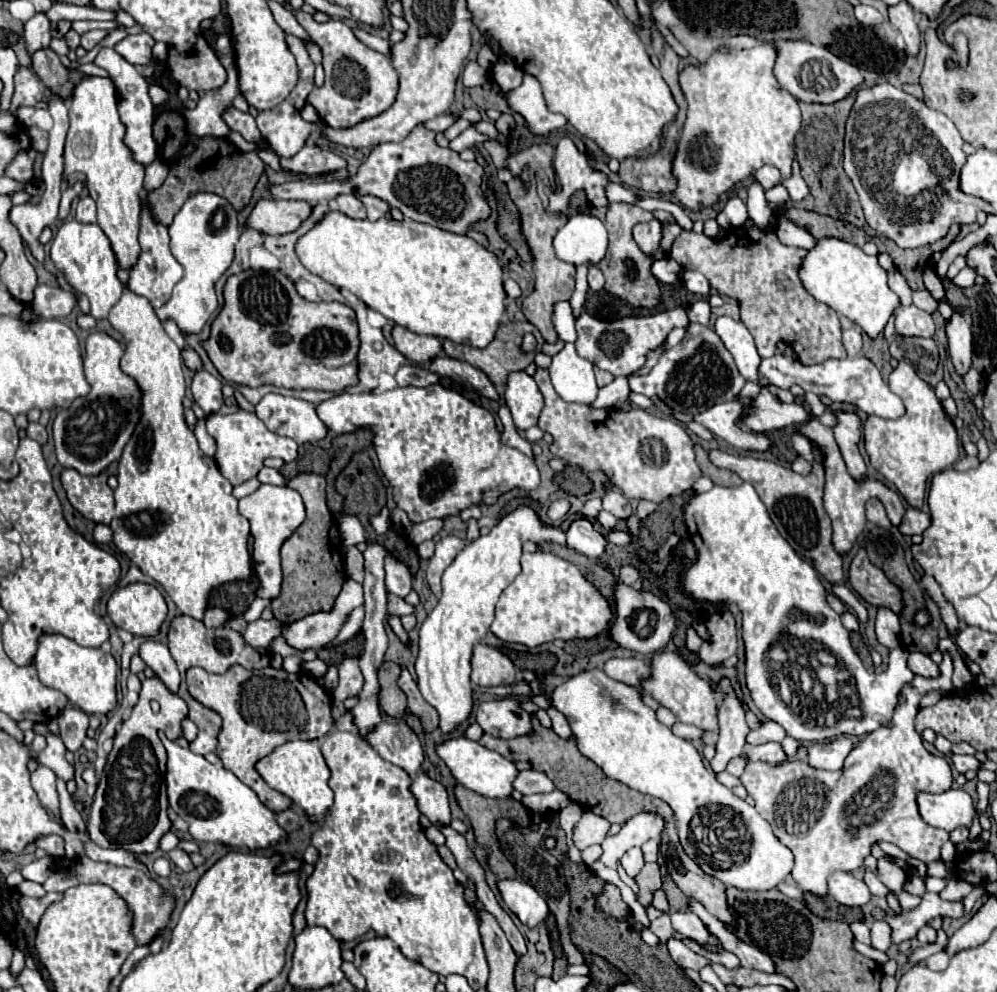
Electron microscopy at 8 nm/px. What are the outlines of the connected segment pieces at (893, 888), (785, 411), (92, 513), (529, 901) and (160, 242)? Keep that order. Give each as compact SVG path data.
M881 858L879 860L879 878L887 886L887 890L889 890L889 896L887 896L889 908L893 908L893 914L903 914L903 910L899 910L901 906L897 902L895 892L903 890L903 884L907 882L905 870L899 868L899 866L895 866L895 864L891 864L889 858Z
M767 380L763 382L763 392L751 402L751 412L743 418L743 422L753 432L769 434L771 430L785 426L801 426L813 416L799 404L783 404L769 392Z
M117 462L109 464L97 476L81 476L77 470L67 468L61 472L61 482L71 506L87 520L97 524L109 524L115 512L113 490L107 486L107 478L117 474Z
M499 880L499 890L501 890L501 896L503 896L507 908L513 914L517 914L517 918L525 926L535 928L537 924L547 920L547 916L549 916L547 902L527 882L523 882L523 880Z
M143 192L143 210L141 210L141 232L139 232L139 244L141 244L141 258L137 262L137 266L133 266L133 270L129 272L129 282L127 288L133 290L135 294L141 294L145 298L149 298L149 302L159 308L169 300L169 294L173 290L173 286L183 278L183 266L173 258L171 250L169 250L169 234L167 234L167 226L157 226L157 222L153 222L153 218L149 218L149 210L145 210L145 198L147 192Z

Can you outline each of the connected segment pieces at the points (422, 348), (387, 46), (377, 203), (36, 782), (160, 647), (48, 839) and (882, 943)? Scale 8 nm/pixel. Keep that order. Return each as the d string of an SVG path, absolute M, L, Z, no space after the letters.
M403 326L393 328L393 340L397 350L401 350L401 354L405 354L415 364L429 364L443 352L441 340L437 340L435 336L421 336L405 330Z
M355 30L355 34L357 34L357 38L359 38L361 42L365 42L369 48L373 48L373 50L385 54L385 56L391 56L391 42L379 38L379 36L375 36L375 34L369 34L369 32L365 32L365 30Z
M361 196L359 200L365 204L365 208L367 208L367 220L371 220L371 222L375 222L375 220L379 220L379 218L387 216L387 214L389 214L389 210L391 210L387 202L381 202L381 198Z
M37 766L37 770L31 774L31 784L33 790L37 792L41 804L53 814L53 818L59 820L59 798L57 798L57 788L55 788L55 774L53 770L45 766Z
M145 640L141 644L139 656L165 682L165 686L169 686L169 690L173 690L173 692L179 690L181 676L179 676L177 664L171 658L171 652L169 652L169 648L165 644L159 644L155 640Z
M41 836L41 838L37 838L35 844L37 844L39 848L43 848L43 850L47 850L49 856L53 856L53 858L57 858L57 860L65 856L65 850L63 850L65 842L61 842L61 838L57 838L57 836Z
M887 922L871 926L871 944L881 952L885 952L891 946L891 926Z

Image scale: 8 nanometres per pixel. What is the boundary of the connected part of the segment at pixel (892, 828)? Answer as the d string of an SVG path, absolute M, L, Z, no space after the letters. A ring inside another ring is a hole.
M943 654L943 661L939 665L941 674L935 678L923 678L915 676L913 682L905 684L893 714L891 726L881 726L867 734L865 740L861 740L853 752L847 758L847 772L827 772L809 766L803 760L785 760L781 764L767 764L767 762L751 762L747 764L741 784L747 788L749 796L755 800L755 810L771 824L775 836L791 848L795 854L795 866L793 866L793 880L803 892L811 892L819 898L827 896L827 878L833 872L855 872L863 868L863 860L871 854L873 844L877 842L891 842L899 846L909 856L921 860L921 862L933 862L939 860L941 846L949 840L949 832L941 828L929 826L917 808L917 794L919 792L931 792L941 794L951 790L953 776L951 766L943 756L933 756L925 746L923 738L917 734L913 720L919 712L921 698L931 690L953 691L952 675L953 662L949 654Z

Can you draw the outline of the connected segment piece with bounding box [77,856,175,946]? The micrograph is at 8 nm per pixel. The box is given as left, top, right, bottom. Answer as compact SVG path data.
M87 856L81 858L77 862L77 880L83 884L105 884L109 888L113 888L117 892L117 896L121 896L133 916L133 924L131 924L131 934L135 938L135 942L139 946L151 944L153 938L169 924L171 920L171 912L175 908L175 898L153 878L149 878L143 870L137 868L121 868L121 866L113 866L113 864L103 864L103 862L93 862Z

